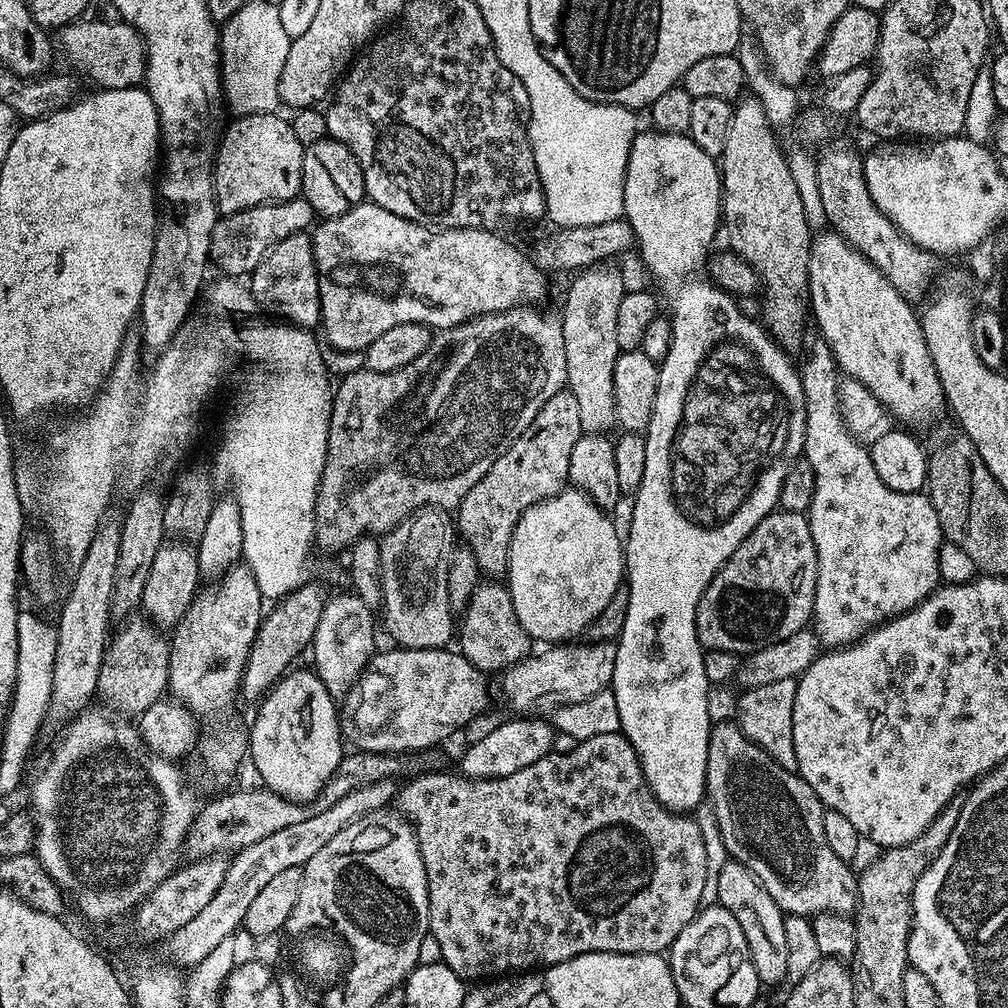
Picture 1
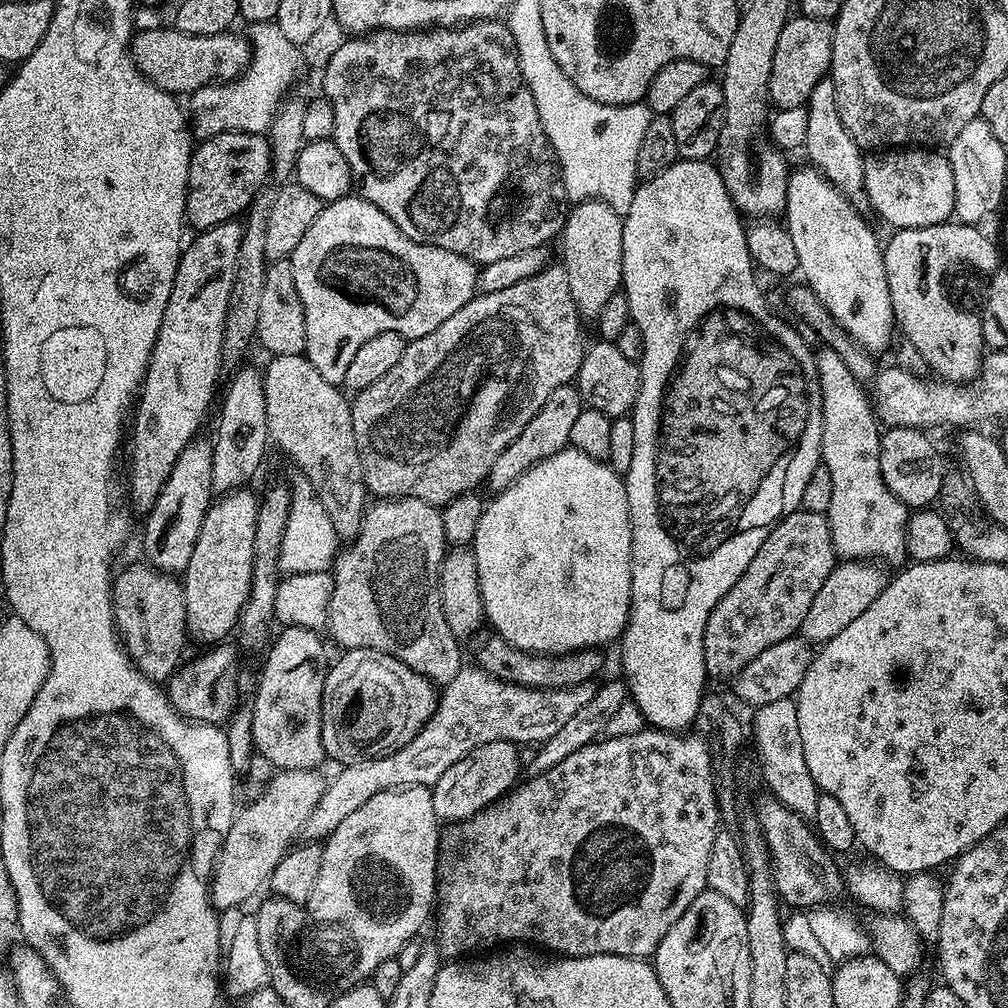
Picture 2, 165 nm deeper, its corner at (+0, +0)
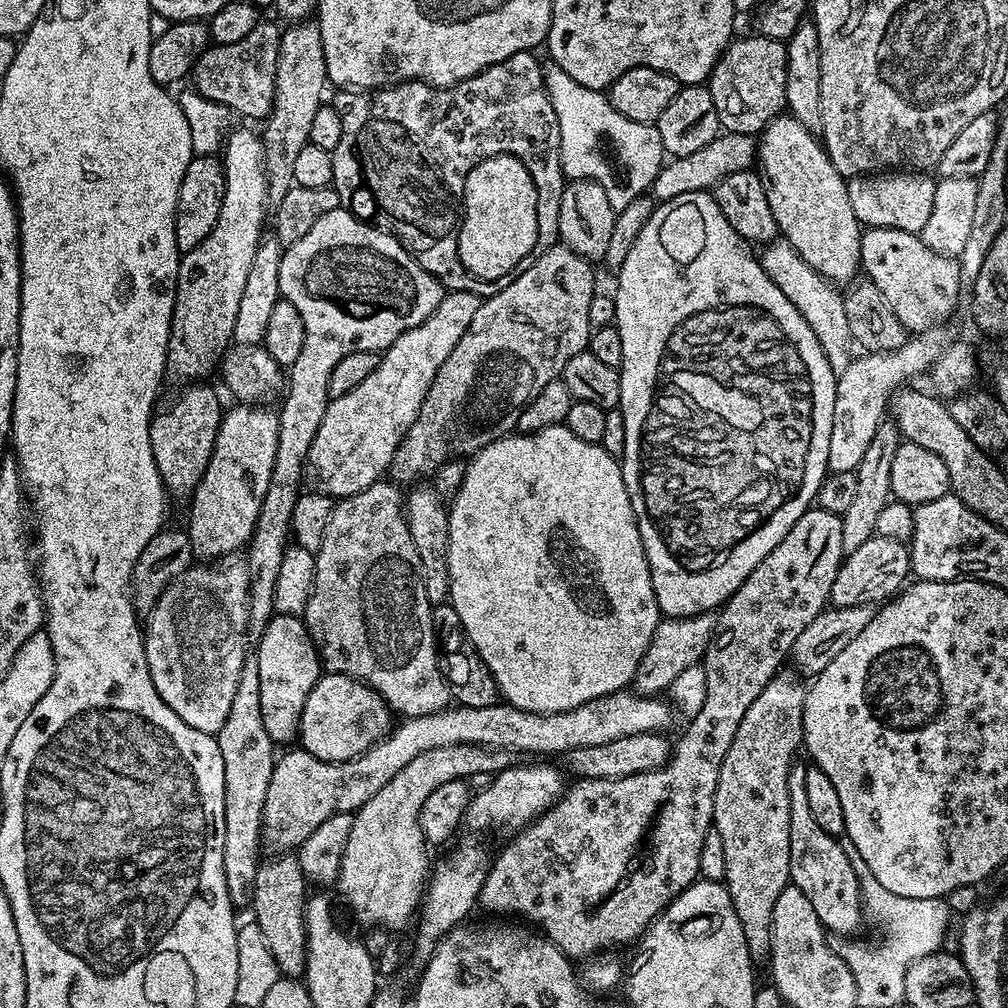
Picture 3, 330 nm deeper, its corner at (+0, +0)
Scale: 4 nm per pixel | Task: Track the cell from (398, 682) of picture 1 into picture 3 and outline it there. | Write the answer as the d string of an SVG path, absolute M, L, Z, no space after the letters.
M330 672L321 675L314 690L310 690L310 698L306 698L298 740L304 743L303 751L319 760L335 764L353 760L388 735L394 724L391 715L388 701L371 684L355 676Z

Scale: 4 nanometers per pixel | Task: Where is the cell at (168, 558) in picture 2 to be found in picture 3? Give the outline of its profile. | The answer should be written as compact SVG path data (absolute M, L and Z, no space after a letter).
M204 382L188 386L184 393L165 412L157 411L150 426L150 446L154 450L154 462L169 497L191 497L196 491L202 474L210 462L214 442L222 419L220 396Z

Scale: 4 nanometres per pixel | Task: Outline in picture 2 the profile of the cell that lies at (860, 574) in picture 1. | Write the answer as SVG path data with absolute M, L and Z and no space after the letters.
M827 346L821 347L819 349L821 352L817 351L814 356L814 370L819 374L820 376L820 397L821 397L821 404L822 404L822 414L820 415L820 458L823 464L825 464L826 467L829 468L830 472L830 481L831 485L833 486L833 489L831 491L830 495L830 504L829 508L827 510L827 518L828 518L828 525L830 526L830 534L832 535L832 545L834 546L834 550L836 551L837 557L841 561L847 562L850 560L867 560L867 561L872 561L872 562L885 562L884 560L889 560L890 563L899 565L901 561L899 562L900 559L904 560L906 556L906 550L907 550L907 544L906 544L906 536L905 532L907 530L907 524L908 524L908 519L910 515L910 509L908 505L904 504L895 496L892 491L886 486L886 482L882 478L882 470L880 469L880 438L882 435L881 429L878 427L878 421L876 418L876 413L872 411L872 405L870 403L870 396L869 393L865 390L865 387L861 384L861 381L856 380L852 374L850 374L850 370L847 369L845 365L842 363L842 358L838 358L838 354L834 354L834 350L830 350L827 348Z

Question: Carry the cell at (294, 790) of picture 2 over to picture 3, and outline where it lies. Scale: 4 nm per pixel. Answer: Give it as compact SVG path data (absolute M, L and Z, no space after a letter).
M630 690L607 692L604 696L569 709L568 712L527 712L507 702L486 706L485 709L449 706L443 712L435 712L429 716L413 716L400 722L404 724L397 723L383 740L377 740L376 744L365 750L361 756L337 764L314 758L303 750L288 752L284 757L281 755L277 759L276 766L272 769L270 790L266 790L263 839L267 843L269 840L274 847L280 848L276 850L299 849L304 840L310 838L310 834L314 834L314 830L318 830L322 822L326 822L326 818L339 812L355 813L356 809L370 802L370 798L374 798L374 794L378 794L378 790L386 786L386 782L390 782L408 762L413 761L423 751L435 747L468 743L499 746L511 750L522 748L530 752L561 752L562 754L574 748L598 746L626 735L640 734L644 732L646 726L646 710L644 710L646 704L644 704L644 696L640 696L640 702L634 702L634 695L635 693Z

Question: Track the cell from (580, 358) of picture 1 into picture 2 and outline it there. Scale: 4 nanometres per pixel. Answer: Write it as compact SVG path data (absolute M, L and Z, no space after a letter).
M581 200L564 217L564 231L558 244L564 247L562 267L581 317L594 318L606 301L621 291L623 229L623 219L601 200Z

